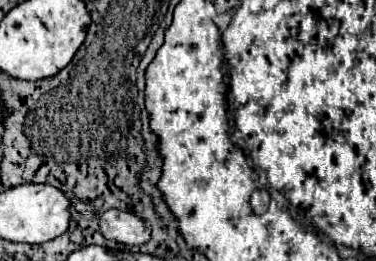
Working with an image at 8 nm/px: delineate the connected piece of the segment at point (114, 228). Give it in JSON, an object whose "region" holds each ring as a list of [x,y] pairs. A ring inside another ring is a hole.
{"region":[[[108,209],[100,215],[100,233],[126,245],[142,245],[150,239],[150,227],[134,213]]]}

